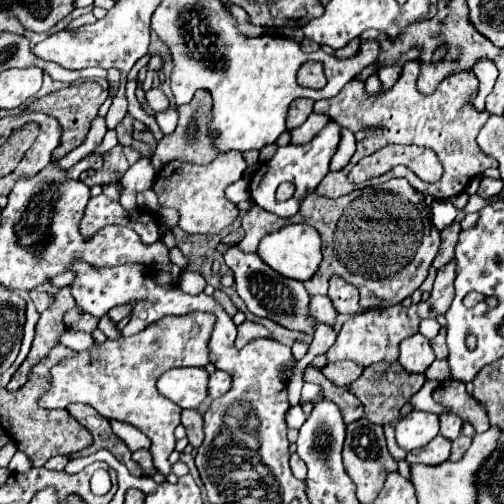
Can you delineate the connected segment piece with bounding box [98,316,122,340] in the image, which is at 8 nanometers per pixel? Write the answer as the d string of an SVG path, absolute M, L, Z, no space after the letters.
M103 316L98 323L98 328L101 330L109 339L114 340L122 336L122 333L117 329L115 324L108 316Z

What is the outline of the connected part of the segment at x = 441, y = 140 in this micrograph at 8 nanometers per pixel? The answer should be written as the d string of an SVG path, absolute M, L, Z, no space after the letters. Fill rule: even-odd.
M407 62L403 66L403 72L401 72L397 84L385 94L367 96L365 94L365 84L359 82L359 80L351 80L335 98L315 102L313 112L329 116L333 122L341 124L347 130L353 130L353 132L367 130L367 136L361 142L357 142L357 150L355 150L351 162L345 166L345 170L329 172L323 178L321 186L317 188L319 196L339 198L339 196L345 196L345 194L353 192L355 186L351 182L347 182L349 170L361 158L377 152L379 148L383 148L387 144L417 144L417 146L431 148L437 154L437 158L441 160L441 164L445 168L443 178L439 182L425 184L409 170L411 186L417 192L421 192L425 198L427 196L445 198L445 200L453 198L453 196L457 196L465 190L465 186L471 182L471 178L475 178L477 174L483 174L487 168L497 168L495 158L483 154L481 148L475 142L479 126L483 126L483 122L489 118L489 114L487 112L477 112L467 102L467 98L479 86L473 72L463 72L463 74L455 74L451 78L445 78L439 84L439 88L435 90L435 94L431 94L431 96L423 96L415 90L417 74L419 74L419 62Z

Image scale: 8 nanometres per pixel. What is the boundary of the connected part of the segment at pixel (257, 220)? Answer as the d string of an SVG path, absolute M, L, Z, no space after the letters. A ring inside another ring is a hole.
M251 206L249 212L241 218L241 226L245 230L245 238L239 242L241 250L255 252L259 246L259 238L267 232L275 232L279 228L279 218L259 206Z

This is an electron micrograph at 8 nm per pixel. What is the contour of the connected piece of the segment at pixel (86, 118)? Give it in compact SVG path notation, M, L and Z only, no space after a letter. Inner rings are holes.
M85 82L85 84L79 84L79 86L67 86L67 88L61 88L57 92L51 92L51 94L45 94L37 100L33 100L25 110L15 110L15 114L23 114L23 112L43 112L43 114L49 114L53 116L59 126L61 126L61 142L59 146L53 150L53 158L63 158L65 154L69 154L73 148L81 146L89 128L91 128L91 122L93 118L97 116L97 110L99 106L107 100L107 90L103 90L97 82Z

